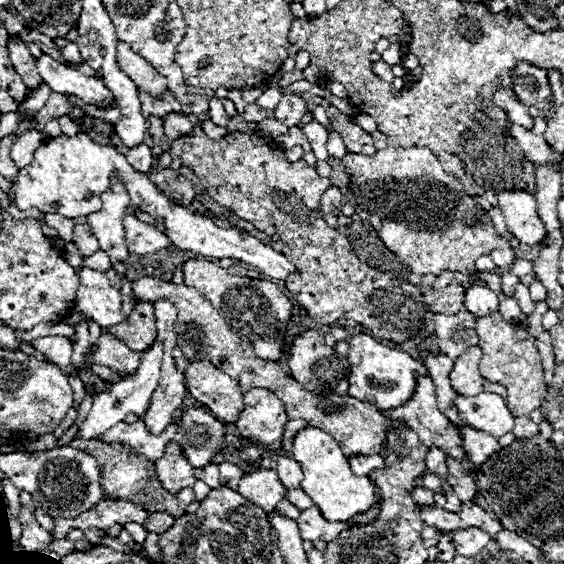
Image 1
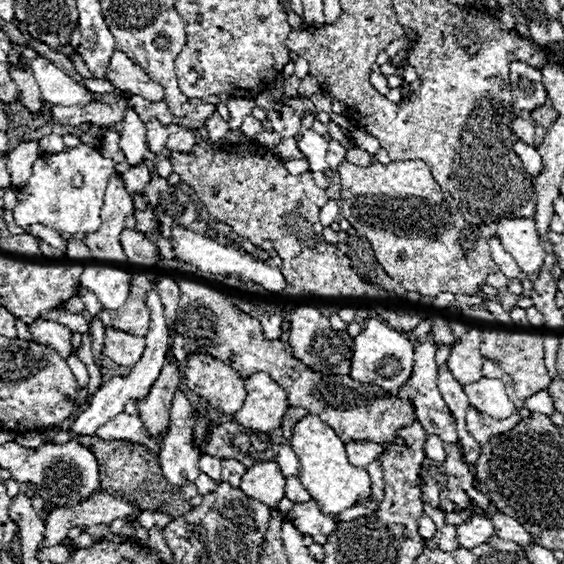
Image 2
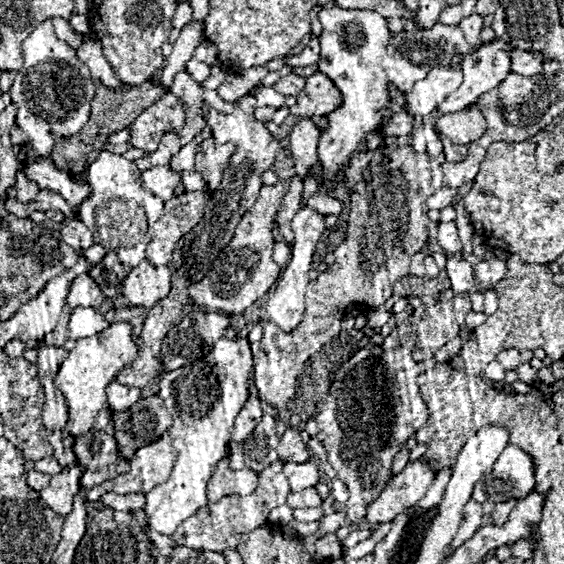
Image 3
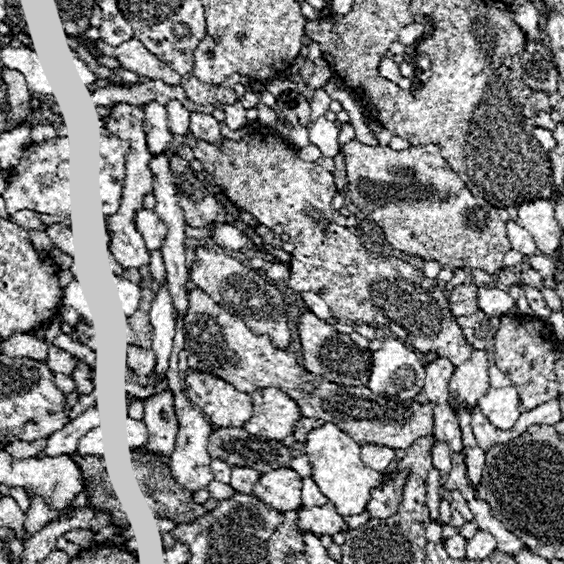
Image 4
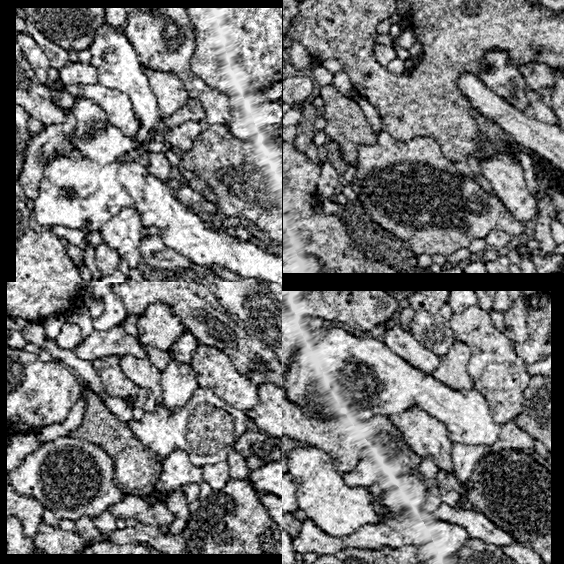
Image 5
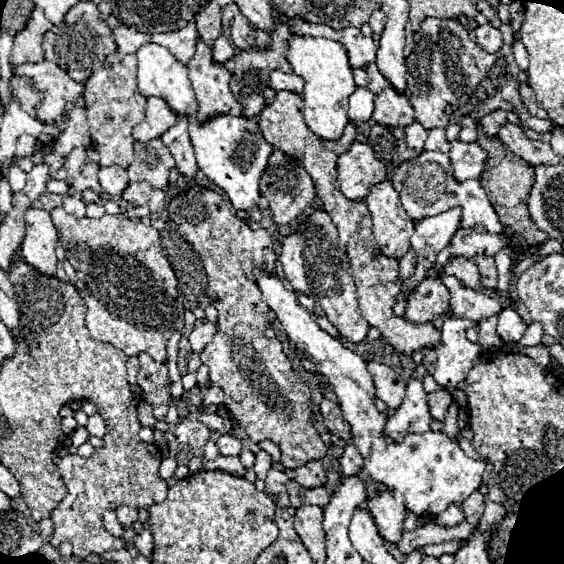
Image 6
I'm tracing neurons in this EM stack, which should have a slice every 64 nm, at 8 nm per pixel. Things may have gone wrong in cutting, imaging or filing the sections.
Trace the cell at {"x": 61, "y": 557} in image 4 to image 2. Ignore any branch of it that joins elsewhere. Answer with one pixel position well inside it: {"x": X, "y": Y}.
{"x": 57, "y": 555}

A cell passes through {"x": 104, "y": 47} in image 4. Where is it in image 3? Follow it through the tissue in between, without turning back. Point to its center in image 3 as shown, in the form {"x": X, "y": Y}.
{"x": 464, "y": 127}

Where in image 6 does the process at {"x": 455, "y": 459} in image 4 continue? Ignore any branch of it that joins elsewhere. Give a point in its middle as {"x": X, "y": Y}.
{"x": 208, "y": 21}

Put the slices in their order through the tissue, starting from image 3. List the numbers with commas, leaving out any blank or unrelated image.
3, 5, 6, 1, 2, 4

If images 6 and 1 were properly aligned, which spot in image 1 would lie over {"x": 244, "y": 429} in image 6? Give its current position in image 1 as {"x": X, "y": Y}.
{"x": 250, "y": 134}

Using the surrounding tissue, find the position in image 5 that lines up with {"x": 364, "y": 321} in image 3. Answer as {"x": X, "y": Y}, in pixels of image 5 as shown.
{"x": 330, "y": 190}

